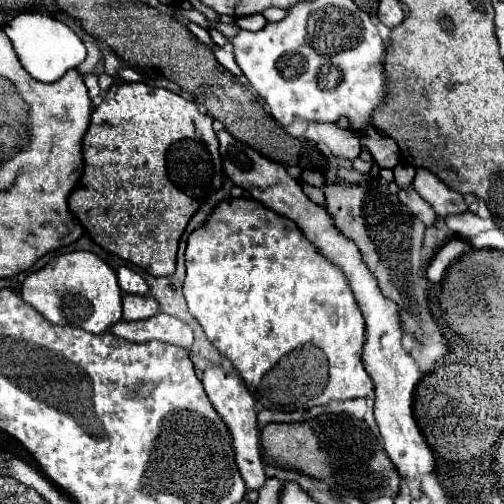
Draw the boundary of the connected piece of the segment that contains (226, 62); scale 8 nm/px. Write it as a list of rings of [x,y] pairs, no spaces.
[[[212,47],[214,49],[214,55],[216,55],[216,59],[218,59],[218,63],[220,65],[224,65],[230,73],[234,73],[238,79],[240,79],[240,83],[244,83],[244,85],[248,85],[248,81],[246,81],[246,77],[242,75],[242,71],[240,71],[240,67],[236,65],[236,61],[234,61],[234,53],[230,53],[230,51],[224,51],[222,47]]]

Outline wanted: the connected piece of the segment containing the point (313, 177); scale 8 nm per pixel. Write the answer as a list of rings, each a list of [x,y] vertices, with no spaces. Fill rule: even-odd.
[[[302,171],[296,179],[300,183],[308,183],[308,185],[314,185],[314,187],[322,187],[324,185],[324,175],[318,173],[318,171]]]

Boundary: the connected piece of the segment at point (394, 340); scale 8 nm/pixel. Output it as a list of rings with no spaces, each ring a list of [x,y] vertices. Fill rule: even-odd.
[[[220,129],[216,133],[216,137],[218,137],[218,143],[220,143],[220,155],[222,155],[224,171],[226,171],[228,179],[234,185],[246,189],[256,201],[260,201],[268,209],[276,211],[278,215],[292,219],[298,225],[298,229],[304,231],[306,239],[310,239],[310,243],[314,243],[316,249],[326,259],[340,265],[340,269],[344,271],[344,275],[346,275],[346,279],[348,279],[348,283],[354,291],[354,297],[360,305],[360,311],[366,319],[366,333],[368,335],[366,335],[366,343],[364,343],[364,367],[374,381],[374,391],[376,391],[374,417],[376,417],[380,435],[384,439],[384,449],[388,453],[388,459],[398,469],[400,477],[406,479],[410,495],[414,499],[418,499],[422,495],[422,485],[420,485],[422,475],[434,473],[436,459],[434,459],[430,447],[426,445],[426,441],[424,441],[424,437],[422,437],[422,433],[420,433],[420,429],[414,421],[412,401],[414,401],[414,389],[420,381],[420,371],[418,371],[416,361],[402,349],[402,343],[400,343],[402,341],[402,327],[400,327],[398,309],[396,309],[394,301],[386,299],[378,291],[378,283],[370,275],[366,263],[362,263],[358,247],[354,243],[350,243],[350,239],[342,237],[342,233],[334,227],[330,213],[322,205],[312,203],[304,195],[300,183],[288,175],[284,165],[266,159],[264,155],[260,155],[258,151],[254,151],[246,143],[234,139],[226,129]]]

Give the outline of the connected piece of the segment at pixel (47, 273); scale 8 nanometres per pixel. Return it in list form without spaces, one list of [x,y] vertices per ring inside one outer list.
[[[72,251],[56,257],[44,269],[26,277],[22,297],[54,325],[80,327],[90,333],[104,333],[122,319],[122,289],[116,273],[90,251]]]

